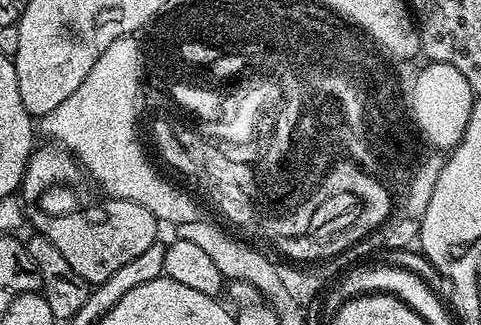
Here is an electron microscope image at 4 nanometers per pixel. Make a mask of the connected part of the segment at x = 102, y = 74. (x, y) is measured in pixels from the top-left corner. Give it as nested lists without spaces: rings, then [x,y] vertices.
[[[116,43],[110,51],[105,51],[94,67],[87,73],[82,85],[75,89],[66,101],[58,105],[53,112],[42,119],[44,131],[48,135],[53,135],[55,142],[64,150],[69,151],[79,162],[79,166],[92,174],[92,179],[105,191],[105,196],[113,199],[125,199],[134,201],[146,209],[161,224],[169,223],[193,223],[198,218],[196,203],[180,187],[175,187],[172,183],[167,183],[164,179],[156,176],[154,168],[148,164],[148,159],[144,156],[144,151],[140,148],[140,143],[136,140],[138,127],[132,123],[133,100],[136,90],[136,73],[139,70],[139,56],[136,55],[136,47],[132,43]]]

